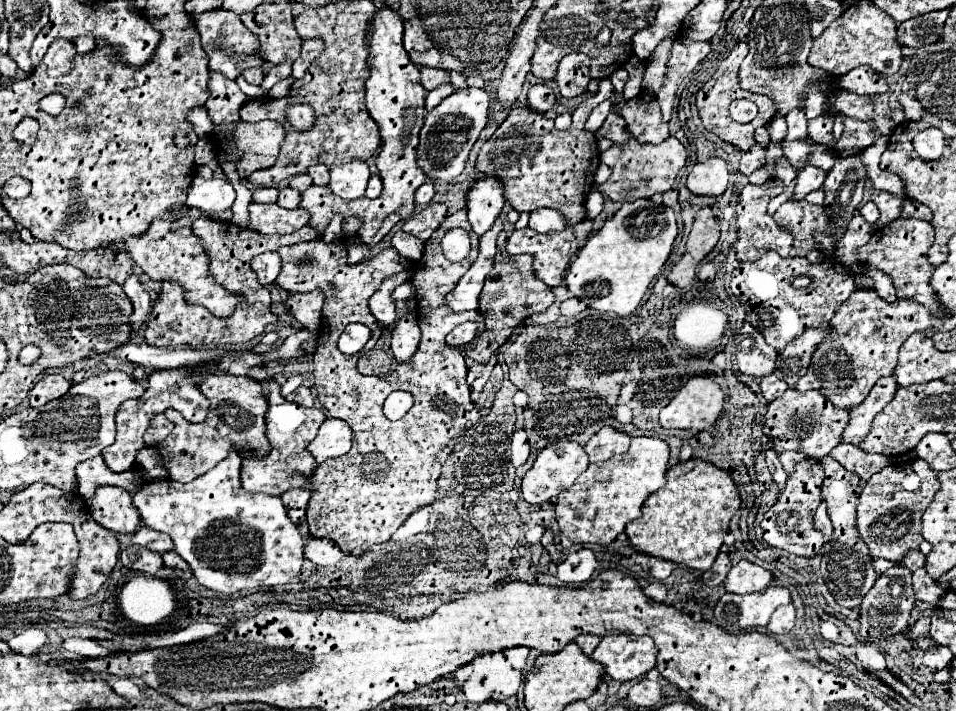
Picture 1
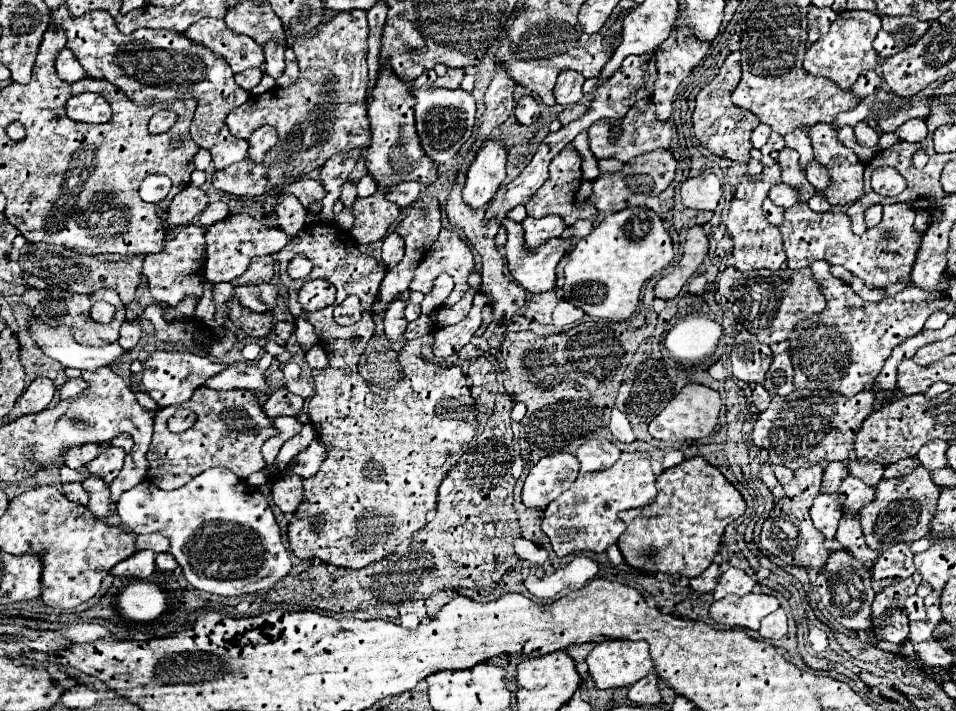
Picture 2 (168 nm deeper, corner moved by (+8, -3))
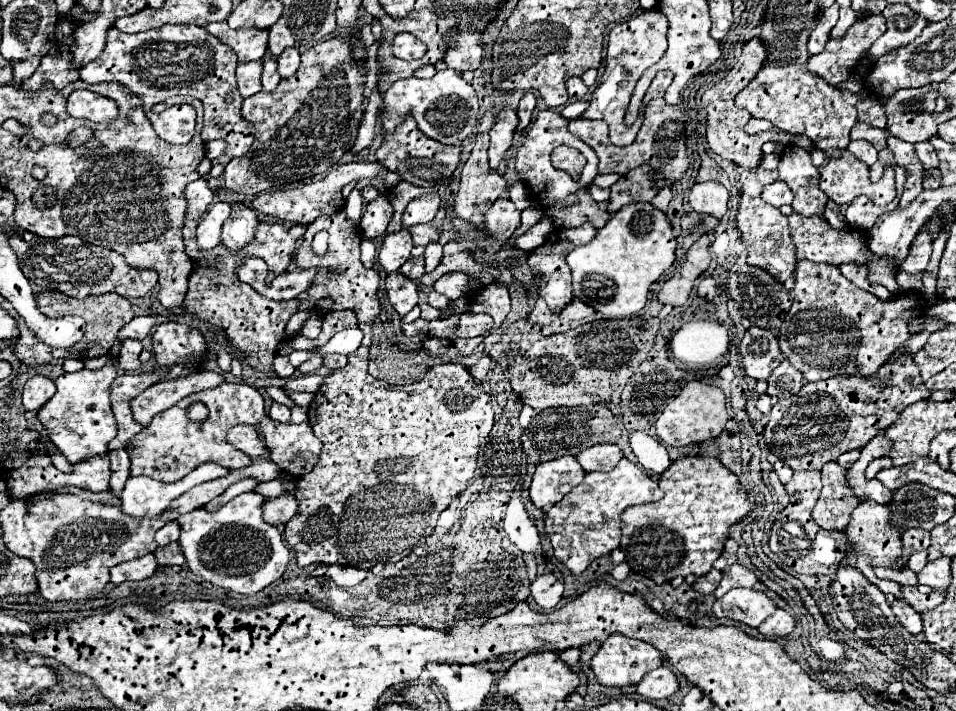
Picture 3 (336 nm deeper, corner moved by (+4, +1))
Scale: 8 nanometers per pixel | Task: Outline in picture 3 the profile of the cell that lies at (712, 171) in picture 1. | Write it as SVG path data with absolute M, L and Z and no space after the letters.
M720 182L694 184L690 190L690 206L694 212L722 218L728 210L728 190Z

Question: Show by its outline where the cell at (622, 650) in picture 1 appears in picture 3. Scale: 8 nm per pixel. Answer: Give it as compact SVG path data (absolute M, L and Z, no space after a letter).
M612 634L596 652L596 656L592 658L590 666L596 674L596 680L602 686L628 686L628 684L638 684L642 680L642 676L658 666L662 666L662 654L652 648L646 642L634 640L634 638L626 638L622 634Z

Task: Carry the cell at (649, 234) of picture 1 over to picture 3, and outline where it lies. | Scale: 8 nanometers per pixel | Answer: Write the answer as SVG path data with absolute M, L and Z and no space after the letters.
M648 202L624 206L598 230L592 242L576 246L568 254L566 262L572 268L574 296L606 318L626 314L626 306L632 308L632 312L638 312L648 302L650 284L674 264L674 252L676 238L664 212Z

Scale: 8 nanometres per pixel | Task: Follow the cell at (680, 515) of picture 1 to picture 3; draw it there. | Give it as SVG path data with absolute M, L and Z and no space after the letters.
M704 456L674 460L658 484L664 492L662 500L632 506L622 514L620 550L626 554L628 566L656 584L676 576L706 574L722 554L730 526L752 510L746 488L720 460Z

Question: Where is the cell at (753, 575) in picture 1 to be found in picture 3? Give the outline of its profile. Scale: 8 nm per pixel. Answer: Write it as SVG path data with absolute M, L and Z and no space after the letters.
M736 562L730 566L728 572L722 574L722 582L714 590L714 596L722 598L732 588L756 588L756 590L760 590L760 582L752 570L748 570Z

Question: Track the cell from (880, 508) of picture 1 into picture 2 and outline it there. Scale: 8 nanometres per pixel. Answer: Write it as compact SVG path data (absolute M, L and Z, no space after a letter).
M920 466L904 478L880 480L876 484L876 498L860 510L860 524L866 544L874 552L886 552L892 544L912 544L928 534L928 524L936 512L940 488L932 484L930 474Z

